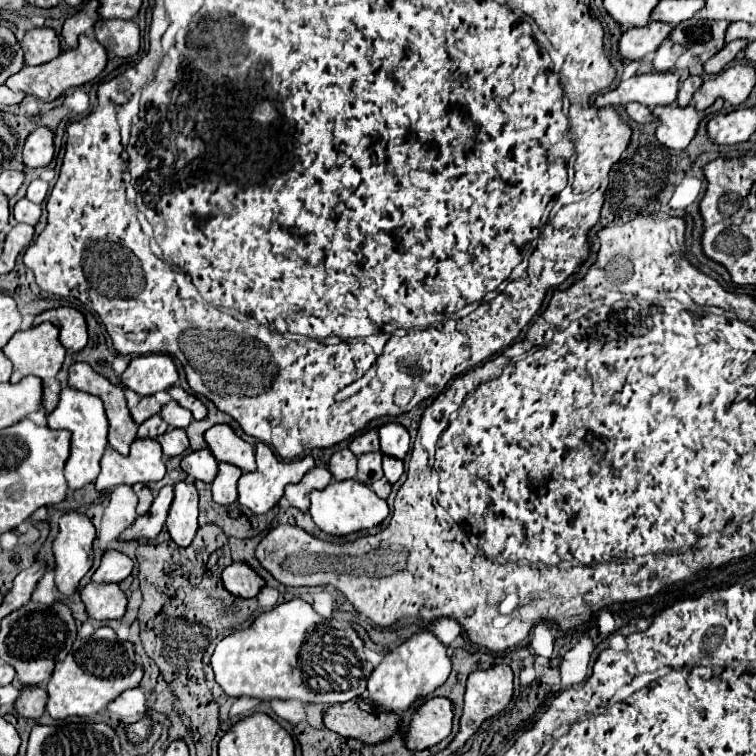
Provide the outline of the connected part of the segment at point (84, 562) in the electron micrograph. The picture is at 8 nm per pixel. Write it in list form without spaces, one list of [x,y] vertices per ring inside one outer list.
[[[67,512],[59,520],[59,536],[53,542],[55,584],[59,592],[73,594],[79,580],[93,566],[95,526],[81,512]]]

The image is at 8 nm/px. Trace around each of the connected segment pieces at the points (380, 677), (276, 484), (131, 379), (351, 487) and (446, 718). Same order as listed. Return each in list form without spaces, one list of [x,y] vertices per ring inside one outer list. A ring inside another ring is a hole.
[[[431,632],[413,634],[393,648],[373,670],[367,686],[367,700],[379,710],[407,710],[411,704],[433,694],[433,690],[447,680],[449,672],[451,660],[447,656],[447,648]]]
[[[257,444],[257,470],[247,472],[239,478],[239,486],[237,486],[239,504],[253,510],[253,514],[265,514],[267,510],[271,510],[283,498],[285,486],[297,484],[307,474],[307,470],[311,470],[313,466],[315,466],[315,460],[311,456],[303,456],[303,458],[295,458],[295,460],[279,460],[269,450],[269,446]]]
[[[167,354],[135,356],[123,372],[121,382],[125,388],[141,396],[151,396],[177,384],[177,368]]]
[[[343,480],[335,484],[329,484],[323,490],[315,490],[313,494],[309,494],[311,506],[309,506],[309,514],[313,518],[313,522],[327,534],[327,536],[349,536],[361,530],[371,530],[375,526],[379,526],[387,516],[389,516],[389,508],[387,502],[381,500],[369,486],[357,482],[357,480]]]
[[[429,698],[411,716],[407,728],[407,748],[417,752],[439,744],[451,734],[453,704],[447,698]]]

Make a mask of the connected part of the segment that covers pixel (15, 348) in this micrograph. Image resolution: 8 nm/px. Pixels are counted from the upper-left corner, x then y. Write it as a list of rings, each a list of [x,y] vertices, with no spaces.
[[[39,324],[35,328],[17,332],[9,344],[3,348],[5,356],[13,362],[13,374],[11,374],[11,384],[19,382],[25,376],[37,376],[43,380],[43,410],[49,414],[57,406],[57,398],[61,392],[61,384],[57,380],[57,372],[63,366],[65,360],[65,348],[59,342],[59,330],[53,324]]]

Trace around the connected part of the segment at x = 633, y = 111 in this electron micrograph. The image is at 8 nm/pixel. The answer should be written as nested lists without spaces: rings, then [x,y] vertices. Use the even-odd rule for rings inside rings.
[[[631,102],[631,104],[627,104],[625,110],[627,110],[627,114],[629,114],[635,122],[639,122],[639,124],[647,124],[647,122],[653,122],[653,120],[655,120],[651,108],[647,108],[647,106],[639,104],[639,102]]]

